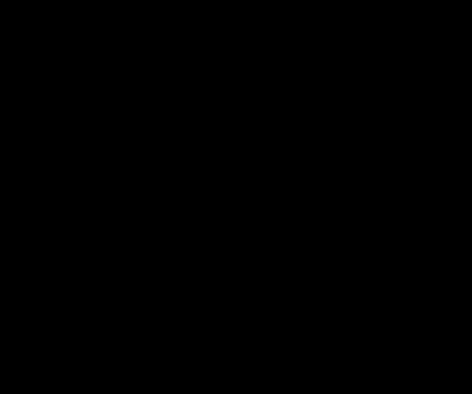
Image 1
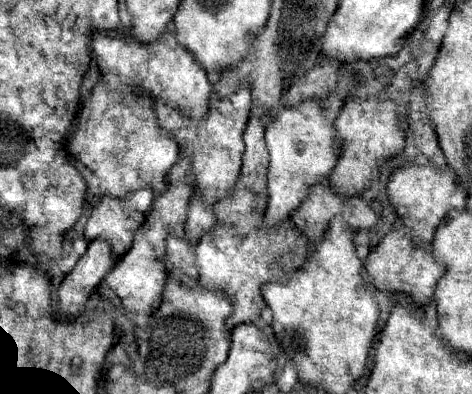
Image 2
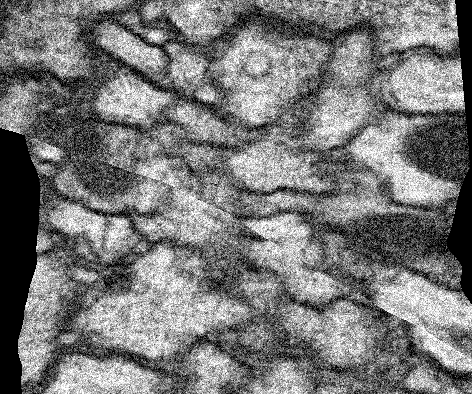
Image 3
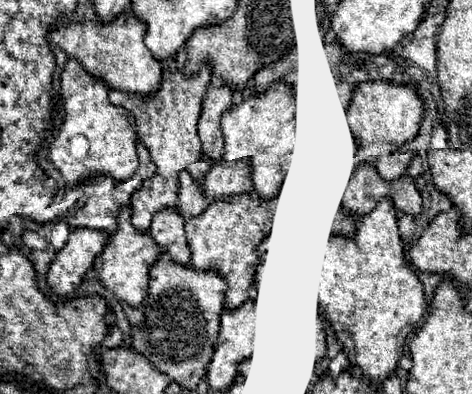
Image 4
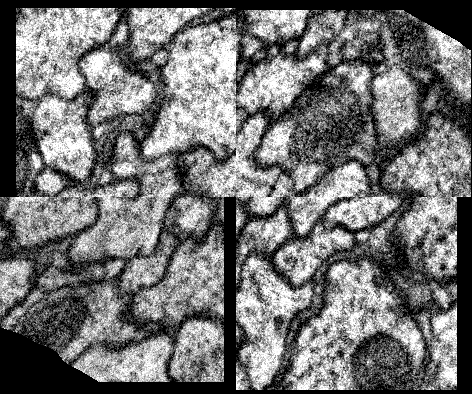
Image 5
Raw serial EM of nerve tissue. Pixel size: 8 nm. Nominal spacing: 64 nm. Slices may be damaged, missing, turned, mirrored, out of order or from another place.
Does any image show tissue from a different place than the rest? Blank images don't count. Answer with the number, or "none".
none

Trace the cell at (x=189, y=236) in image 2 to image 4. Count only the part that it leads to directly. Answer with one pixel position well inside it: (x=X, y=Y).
(x=192, y=202)

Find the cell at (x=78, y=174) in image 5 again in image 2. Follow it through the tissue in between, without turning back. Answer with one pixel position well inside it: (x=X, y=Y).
(x=422, y=196)

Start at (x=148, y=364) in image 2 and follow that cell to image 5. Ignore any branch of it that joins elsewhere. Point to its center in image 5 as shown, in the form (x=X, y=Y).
(x=329, y=123)

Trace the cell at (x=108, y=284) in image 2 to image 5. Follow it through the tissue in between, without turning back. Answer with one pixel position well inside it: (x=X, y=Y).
(x=343, y=191)

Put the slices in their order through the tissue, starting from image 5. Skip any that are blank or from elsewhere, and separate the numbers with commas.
5, 4, 3, 2

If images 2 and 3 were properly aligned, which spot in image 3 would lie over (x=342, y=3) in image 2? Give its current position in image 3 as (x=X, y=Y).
(x=420, y=276)

